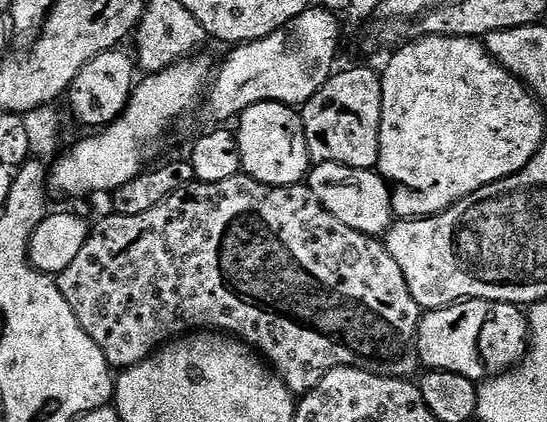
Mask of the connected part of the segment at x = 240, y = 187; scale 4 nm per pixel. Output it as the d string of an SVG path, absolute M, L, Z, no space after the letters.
M245 175L220 179L220 183L198 181L193 185L185 185L183 189L164 199L164 203L156 203L156 207L140 215L109 216L91 228L90 237L84 247L80 247L76 259L72 259L72 263L68 263L68 267L64 267L64 271L57 274L56 280L60 295L64 295L64 299L68 299L68 307L72 307L72 315L76 315L88 339L92 339L92 343L96 343L96 347L104 351L104 359L111 370L121 371L132 367L150 356L155 349L162 348L167 341L173 341L183 335L195 331L221 331L245 341L255 353L265 358L270 368L278 374L278 378L295 395L305 395L312 387L316 387L316 383L320 383L320 379L329 369L336 369L340 365L407 379L413 378L414 372L419 372L416 338L420 310L416 299L412 299L412 291L408 291L408 283L396 259L388 255L385 244L348 227L348 223L340 223L340 219L336 219L336 215L329 213L316 199L309 184L262 185L256 179Z

